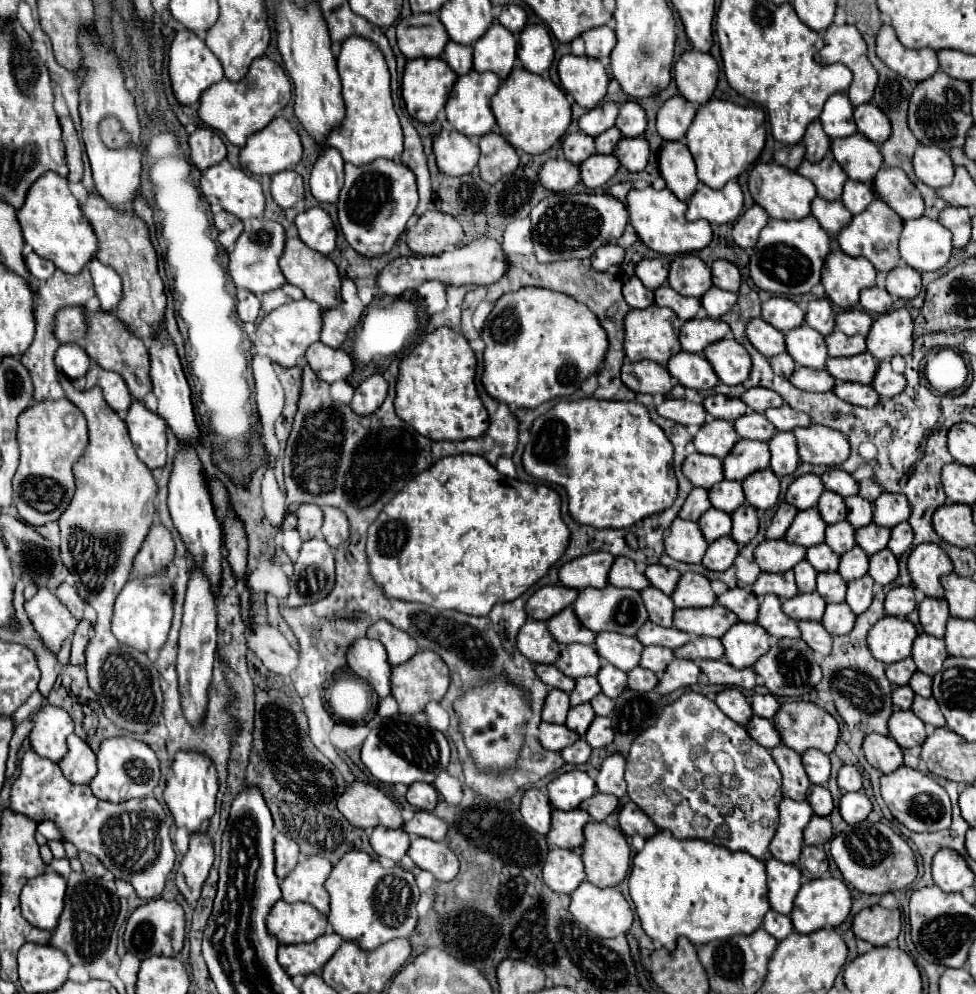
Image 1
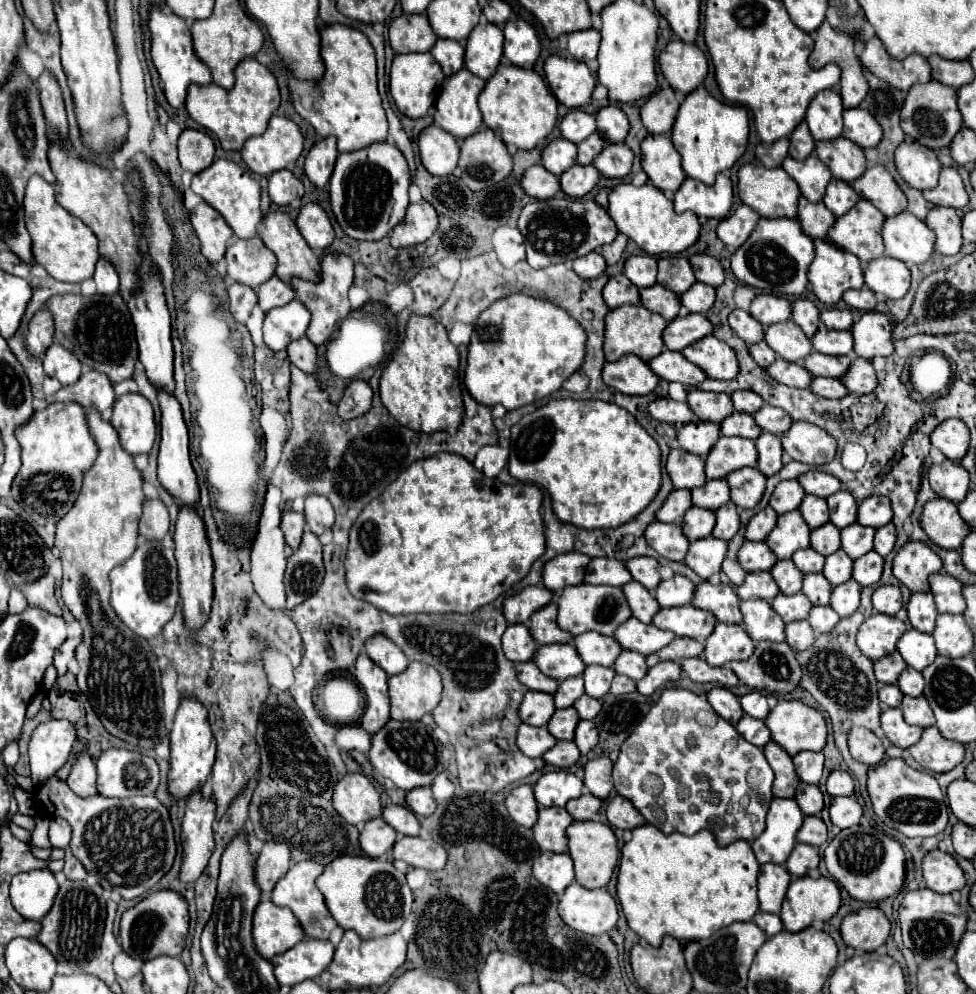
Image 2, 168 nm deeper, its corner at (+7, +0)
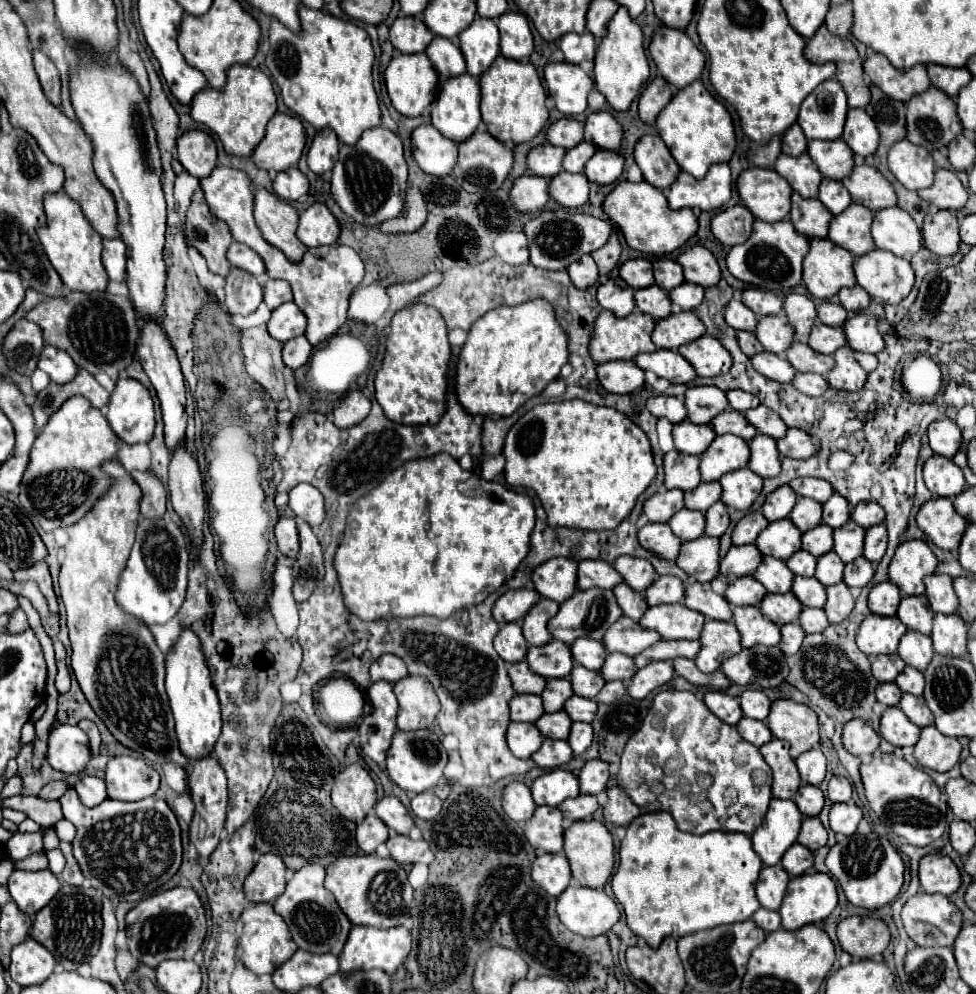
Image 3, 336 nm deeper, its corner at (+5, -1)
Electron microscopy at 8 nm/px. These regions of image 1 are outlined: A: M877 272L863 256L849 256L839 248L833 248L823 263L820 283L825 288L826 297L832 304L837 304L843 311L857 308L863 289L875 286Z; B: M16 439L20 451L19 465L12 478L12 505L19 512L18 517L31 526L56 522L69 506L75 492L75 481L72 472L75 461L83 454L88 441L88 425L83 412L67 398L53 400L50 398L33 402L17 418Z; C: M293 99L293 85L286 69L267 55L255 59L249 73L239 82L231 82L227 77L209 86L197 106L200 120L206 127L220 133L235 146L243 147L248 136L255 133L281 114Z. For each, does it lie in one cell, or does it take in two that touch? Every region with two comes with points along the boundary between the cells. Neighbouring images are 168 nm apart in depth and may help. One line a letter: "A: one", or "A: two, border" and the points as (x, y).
A: one
B: one
C: one

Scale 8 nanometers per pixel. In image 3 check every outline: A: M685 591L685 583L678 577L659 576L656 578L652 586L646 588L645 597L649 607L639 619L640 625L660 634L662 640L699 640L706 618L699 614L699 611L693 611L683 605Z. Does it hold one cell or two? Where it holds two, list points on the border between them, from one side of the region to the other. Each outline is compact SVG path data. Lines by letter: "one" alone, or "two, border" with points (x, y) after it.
A: two, border (682, 602), (665, 603), (649, 606)

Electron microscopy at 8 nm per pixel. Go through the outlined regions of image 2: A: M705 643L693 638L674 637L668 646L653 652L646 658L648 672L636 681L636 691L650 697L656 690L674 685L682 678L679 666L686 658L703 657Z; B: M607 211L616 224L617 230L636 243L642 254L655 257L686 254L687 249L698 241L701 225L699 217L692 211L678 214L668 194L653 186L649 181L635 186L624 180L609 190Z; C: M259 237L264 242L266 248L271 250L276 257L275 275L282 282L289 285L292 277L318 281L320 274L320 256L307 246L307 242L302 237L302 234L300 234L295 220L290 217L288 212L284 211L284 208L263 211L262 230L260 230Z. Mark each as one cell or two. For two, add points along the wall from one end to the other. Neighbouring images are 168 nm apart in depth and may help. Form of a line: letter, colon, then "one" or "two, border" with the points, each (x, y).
A: two, border (678, 663), (676, 661), (663, 660), (649, 667)
B: one
C: one

